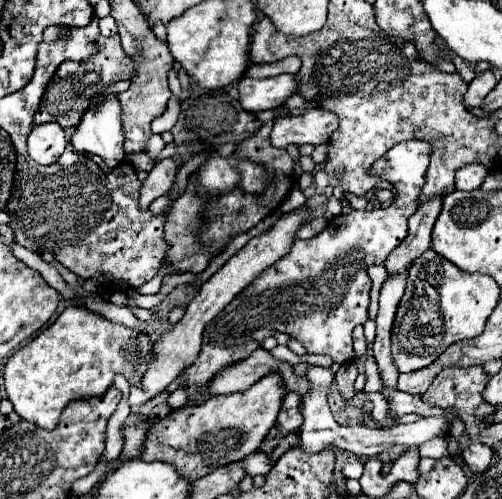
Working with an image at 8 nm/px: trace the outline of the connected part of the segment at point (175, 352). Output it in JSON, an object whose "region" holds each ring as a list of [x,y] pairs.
{"region":[[[303,208],[293,210],[293,212],[289,212],[289,214],[283,214],[283,216],[273,224],[273,228],[267,230],[265,234],[251,238],[235,256],[231,256],[231,258],[199,288],[197,296],[189,302],[185,316],[183,316],[183,318],[175,324],[175,328],[169,330],[169,332],[163,332],[163,334],[151,334],[151,332],[147,332],[145,322],[137,320],[137,318],[133,316],[133,312],[129,312],[129,308],[121,308],[121,306],[113,306],[113,304],[111,304],[109,310],[107,310],[105,301],[99,298],[85,298],[82,300],[85,306],[92,312],[103,314],[103,316],[107,316],[111,322],[121,322],[123,326],[127,326],[127,328],[131,328],[131,330],[137,330],[139,334],[145,334],[145,336],[149,338],[149,342],[151,342],[151,348],[153,348],[153,362],[149,364],[149,370],[143,374],[141,386],[131,386],[131,394],[129,394],[129,404],[131,404],[131,406],[133,406],[133,404],[145,404],[147,400],[151,400],[153,396],[157,396],[159,392],[163,392],[163,390],[181,374],[181,370],[183,370],[187,364],[193,364],[193,360],[197,358],[197,354],[199,354],[199,350],[201,350],[201,336],[203,336],[205,326],[207,326],[207,324],[209,324],[209,322],[211,322],[211,320],[213,320],[213,318],[215,318],[215,316],[217,316],[217,314],[219,314],[219,312],[221,312],[257,274],[261,274],[261,270],[269,268],[275,260],[283,258],[283,256],[289,252],[297,228],[299,228],[307,218],[309,218],[309,216],[307,216],[307,212],[305,212]]]}

